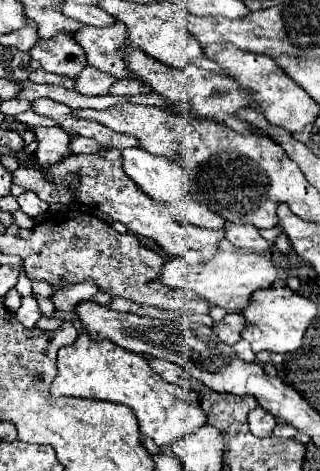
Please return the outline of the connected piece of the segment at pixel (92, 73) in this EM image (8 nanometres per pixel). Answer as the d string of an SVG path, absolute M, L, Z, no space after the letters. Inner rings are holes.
M86 66L76 80L76 90L80 90L86 96L100 96L108 94L114 82L116 82L114 76L108 76L106 72L100 72L92 66Z

